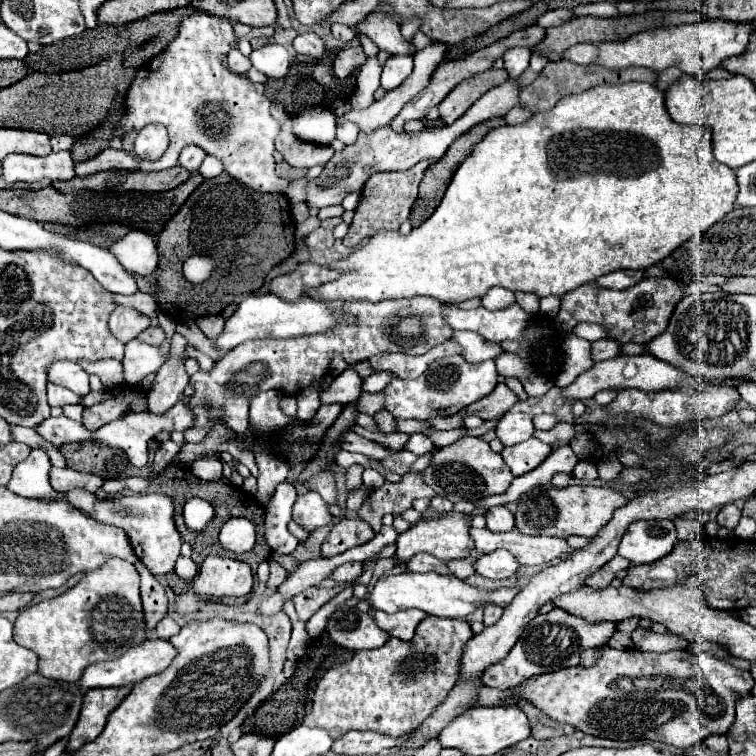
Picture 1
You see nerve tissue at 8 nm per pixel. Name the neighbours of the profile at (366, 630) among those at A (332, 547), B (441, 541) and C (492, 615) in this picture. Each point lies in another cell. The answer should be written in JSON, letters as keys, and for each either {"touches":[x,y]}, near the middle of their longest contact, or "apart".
{"A":"apart","B":"apart","C":"apart"}

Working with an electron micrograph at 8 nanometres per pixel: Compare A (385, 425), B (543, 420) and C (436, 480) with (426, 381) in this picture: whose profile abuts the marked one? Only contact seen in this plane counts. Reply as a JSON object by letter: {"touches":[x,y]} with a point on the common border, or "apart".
{"A":{"touches":[390,413]},"B":"apart","C":"apart"}

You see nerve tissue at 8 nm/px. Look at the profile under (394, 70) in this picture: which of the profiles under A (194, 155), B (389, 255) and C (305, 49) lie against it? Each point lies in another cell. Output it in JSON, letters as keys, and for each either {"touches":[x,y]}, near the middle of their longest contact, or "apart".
{"A":"apart","B":"apart","C":"apart"}

